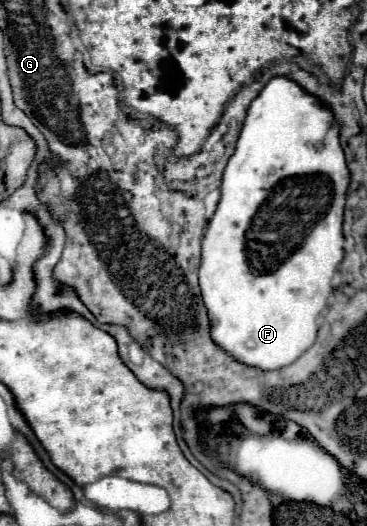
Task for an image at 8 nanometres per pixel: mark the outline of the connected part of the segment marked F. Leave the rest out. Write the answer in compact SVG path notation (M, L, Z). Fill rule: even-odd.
M274 76L264 90L252 100L248 108L248 116L244 120L244 126L238 136L236 150L232 158L228 160L222 176L222 196L216 206L216 212L208 224L208 230L202 240L202 254L200 254L200 268L198 268L198 282L200 282L200 292L204 306L208 310L210 318L210 338L226 350L232 358L238 358L238 362L246 366L254 366L260 370L278 370L294 360L298 360L316 340L316 330L318 330L318 316L326 310L326 300L332 294L332 276L336 274L342 258L344 258L344 234L342 234L342 212L344 212L344 202L346 202L346 190L350 182L350 172L346 168L346 160L340 148L340 138L338 138L340 126L334 120L334 114L330 106L322 104L316 96L304 92L296 82L288 80L286 76Z

